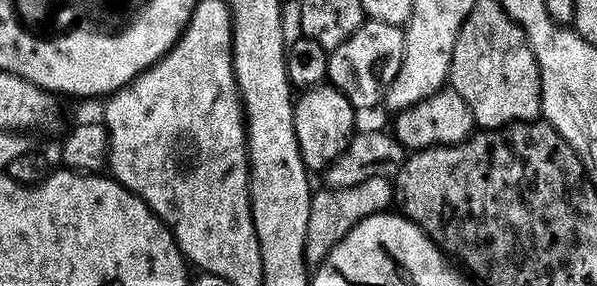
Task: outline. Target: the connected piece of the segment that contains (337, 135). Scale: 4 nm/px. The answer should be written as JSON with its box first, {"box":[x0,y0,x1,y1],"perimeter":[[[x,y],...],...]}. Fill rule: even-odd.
{"box":[292,84,357,171],"perimeter":[[[331,84],[310,88],[295,99],[292,108],[294,136],[298,136],[300,155],[309,171],[327,170],[329,164],[346,149],[357,129],[356,117],[356,107],[350,104],[350,100],[346,100],[346,96],[342,96],[337,86]]]}

